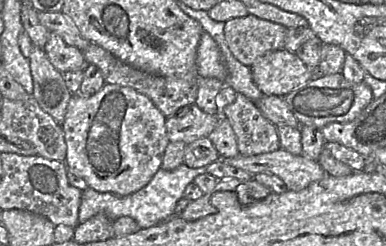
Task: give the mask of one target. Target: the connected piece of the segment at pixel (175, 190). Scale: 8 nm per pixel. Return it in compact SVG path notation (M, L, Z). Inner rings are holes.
M181 164L172 171L160 169L145 187L127 196L97 192L87 187L81 196L78 214L79 223L102 213L110 218L113 223L120 217L130 217L138 224L140 229L158 225L174 215L176 204L183 197L187 185L193 183L198 175L204 173L206 173L205 167L189 168L185 164Z

